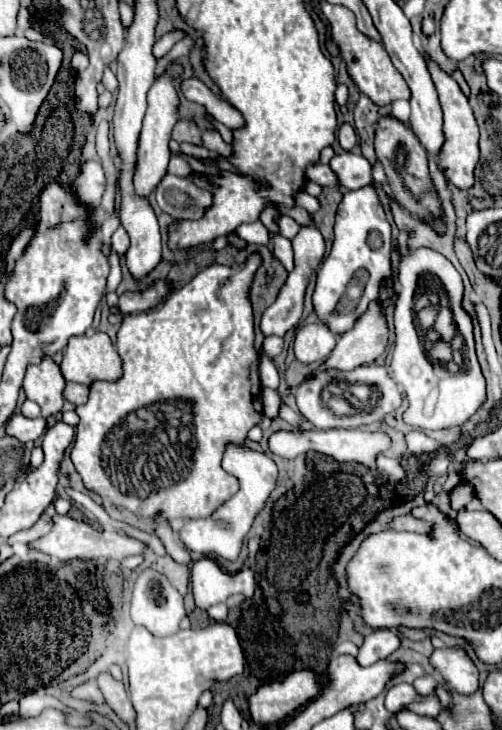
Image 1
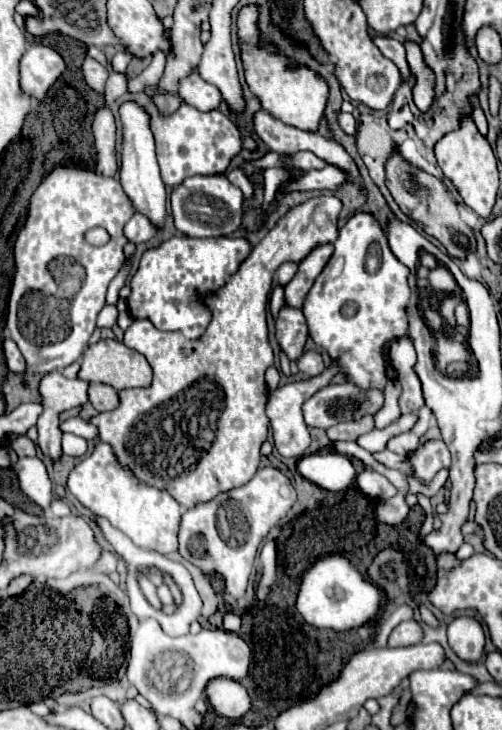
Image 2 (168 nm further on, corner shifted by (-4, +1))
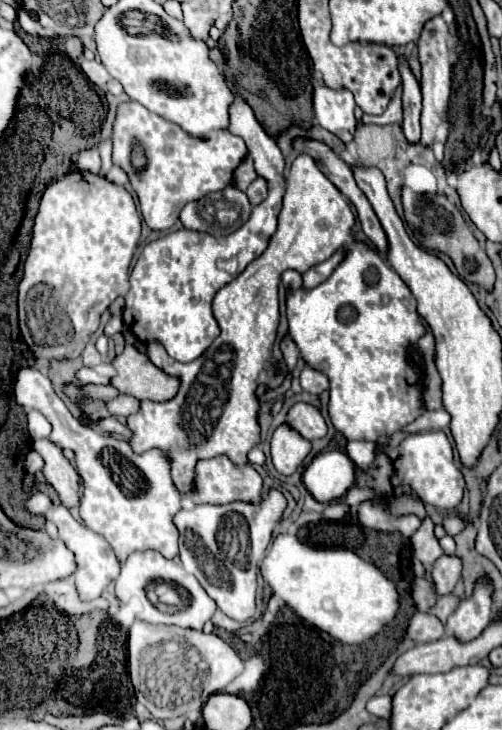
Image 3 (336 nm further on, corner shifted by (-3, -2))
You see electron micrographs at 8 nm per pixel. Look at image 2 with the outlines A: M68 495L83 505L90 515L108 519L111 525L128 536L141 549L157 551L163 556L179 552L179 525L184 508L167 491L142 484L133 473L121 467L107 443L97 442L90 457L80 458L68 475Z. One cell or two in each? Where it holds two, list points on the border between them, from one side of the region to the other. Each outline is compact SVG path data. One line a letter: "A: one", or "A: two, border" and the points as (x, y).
A: one

